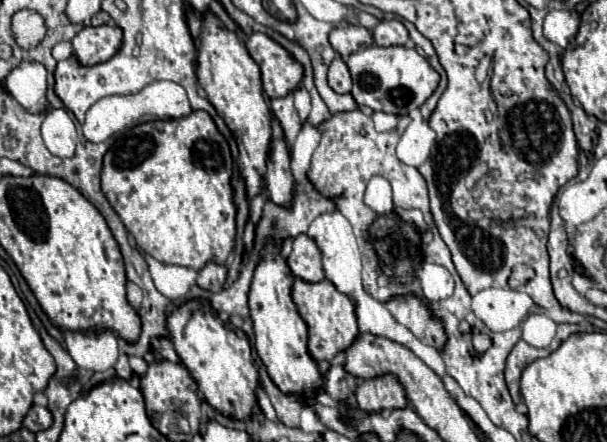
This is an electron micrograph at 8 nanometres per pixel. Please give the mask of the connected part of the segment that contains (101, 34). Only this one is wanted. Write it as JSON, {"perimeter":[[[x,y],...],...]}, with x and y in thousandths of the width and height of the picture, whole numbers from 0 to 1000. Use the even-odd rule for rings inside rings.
{"perimeter":[[[194,57],[138,61],[119,88],[125,129],[135,147],[158,147],[178,138],[201,97],[201,66]]]}

